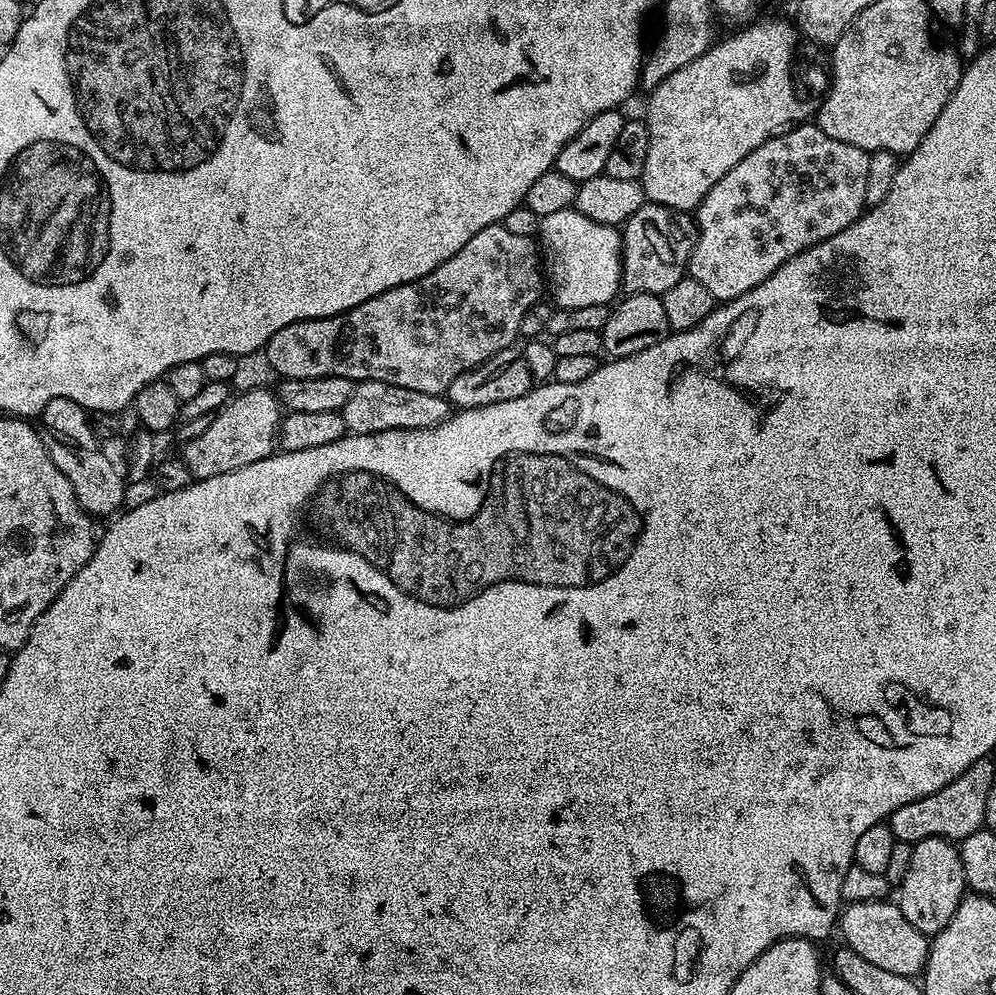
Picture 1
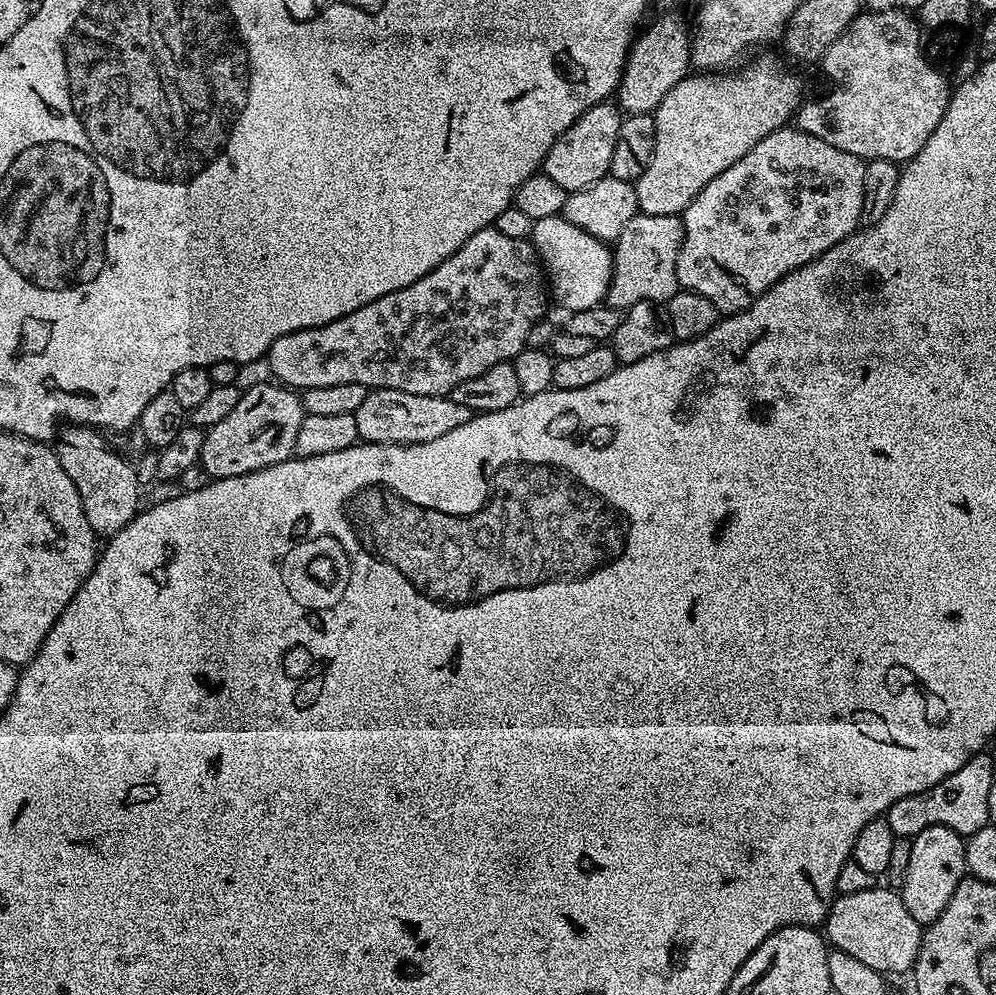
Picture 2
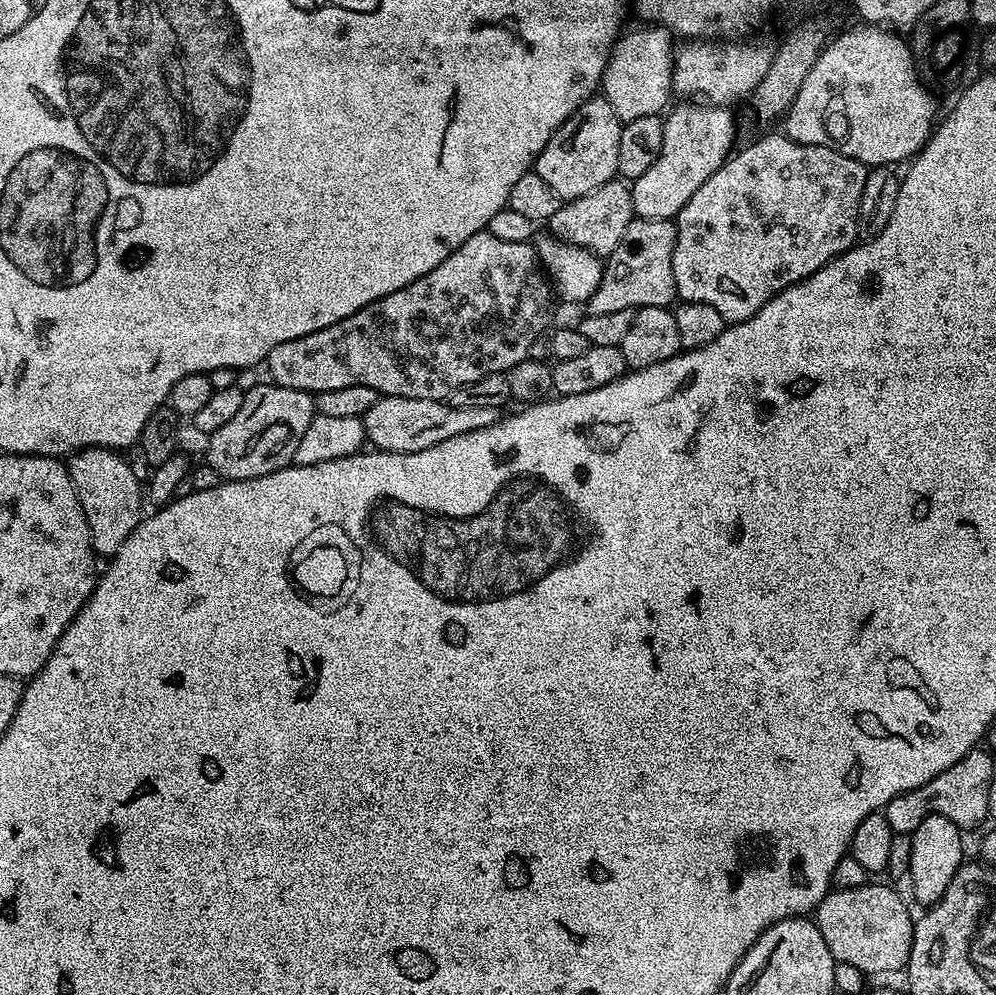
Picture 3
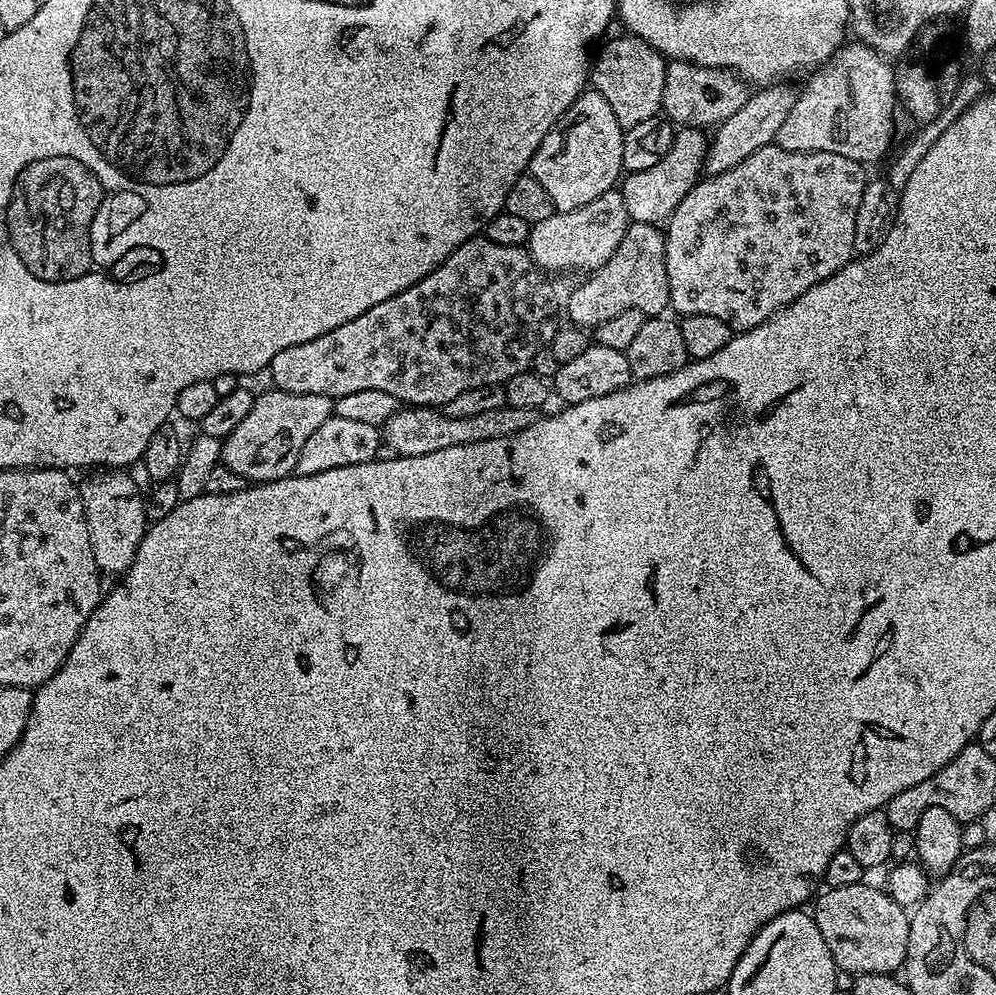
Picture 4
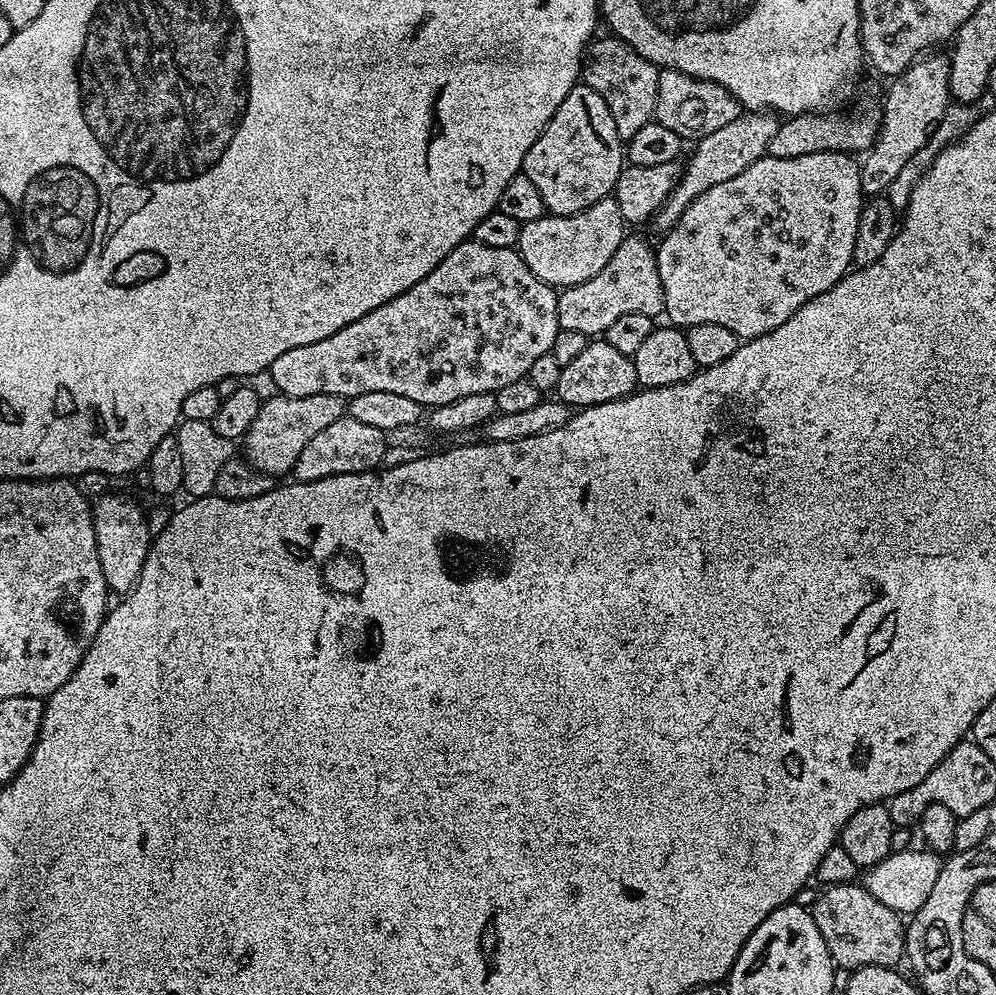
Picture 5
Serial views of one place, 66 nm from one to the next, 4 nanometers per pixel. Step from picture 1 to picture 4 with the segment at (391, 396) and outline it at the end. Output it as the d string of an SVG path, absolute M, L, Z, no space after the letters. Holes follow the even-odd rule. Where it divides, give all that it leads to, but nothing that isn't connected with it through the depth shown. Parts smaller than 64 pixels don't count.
M402 406L382 425L382 440L387 447L389 444L393 448L391 451L397 456L421 456L434 454L434 450L446 450L446 446L513 436L526 430L537 418L537 410L518 410L507 406L485 410L482 414L470 414L468 418L450 418L436 406Z

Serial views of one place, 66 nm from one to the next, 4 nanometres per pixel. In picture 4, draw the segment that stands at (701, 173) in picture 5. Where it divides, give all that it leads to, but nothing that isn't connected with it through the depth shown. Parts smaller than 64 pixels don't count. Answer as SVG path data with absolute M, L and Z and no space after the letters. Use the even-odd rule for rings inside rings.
M777 82L767 86L760 86L749 95L746 106L737 110L726 122L715 125L714 133L708 145L708 156L704 159L704 172L708 176L717 176L734 166L738 162L746 162L754 150L762 150L762 146L773 143L782 127L782 121L790 114L790 106L794 106L798 92L794 87L787 88L787 83Z

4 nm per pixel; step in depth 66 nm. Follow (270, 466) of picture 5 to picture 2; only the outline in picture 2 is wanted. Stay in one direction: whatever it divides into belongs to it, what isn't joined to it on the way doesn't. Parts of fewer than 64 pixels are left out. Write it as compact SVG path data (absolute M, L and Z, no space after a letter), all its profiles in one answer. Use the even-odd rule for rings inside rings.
M271 383L245 387L234 411L205 431L199 465L206 470L209 478L234 478L292 459L298 430L306 415L304 402L293 389Z

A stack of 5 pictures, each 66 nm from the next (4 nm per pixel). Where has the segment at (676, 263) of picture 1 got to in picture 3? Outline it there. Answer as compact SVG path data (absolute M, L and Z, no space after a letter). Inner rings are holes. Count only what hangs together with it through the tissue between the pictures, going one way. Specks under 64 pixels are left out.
M633 218L622 234L622 242L606 257L598 290L586 301L591 314L610 314L617 310L635 310L646 306L668 308L677 299L674 286L674 246L676 225L672 220Z

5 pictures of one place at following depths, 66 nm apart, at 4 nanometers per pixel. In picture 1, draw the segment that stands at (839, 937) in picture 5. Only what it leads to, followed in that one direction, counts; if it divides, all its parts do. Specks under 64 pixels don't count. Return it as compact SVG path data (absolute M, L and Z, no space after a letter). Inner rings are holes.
M883 899L848 904L838 918L838 930L842 932L845 945L874 966L911 978L924 971L925 963L928 961L929 939L906 921L899 905L893 901L890 903L890 900Z

